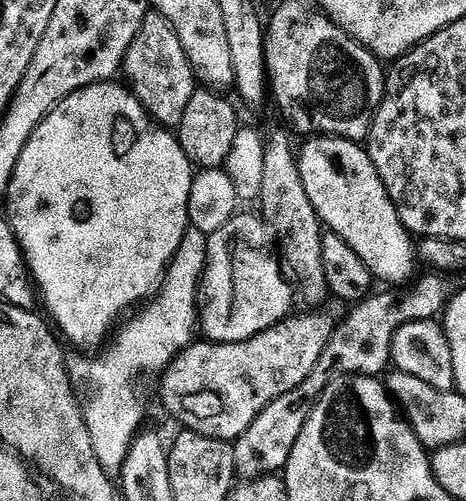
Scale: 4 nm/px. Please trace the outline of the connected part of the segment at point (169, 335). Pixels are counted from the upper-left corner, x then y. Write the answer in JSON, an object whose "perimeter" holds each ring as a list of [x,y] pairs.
{"perimeter":[[[194,229],[188,230],[187,236],[183,238],[177,253],[171,259],[171,266],[165,272],[161,290],[154,300],[156,303],[148,311],[141,312],[139,319],[124,327],[119,340],[115,344],[114,342],[110,344],[112,347],[107,359],[81,364],[80,375],[74,376],[75,394],[79,396],[79,402],[83,405],[83,416],[87,422],[89,437],[93,437],[93,453],[97,453],[97,461],[101,461],[101,469],[105,469],[105,477],[109,477],[111,483],[118,484],[122,480],[123,466],[127,456],[133,451],[131,442],[139,431],[139,382],[149,378],[150,375],[162,376],[167,368],[196,342],[197,328],[201,323],[197,304],[201,299],[203,274],[207,270],[207,236]]]}

